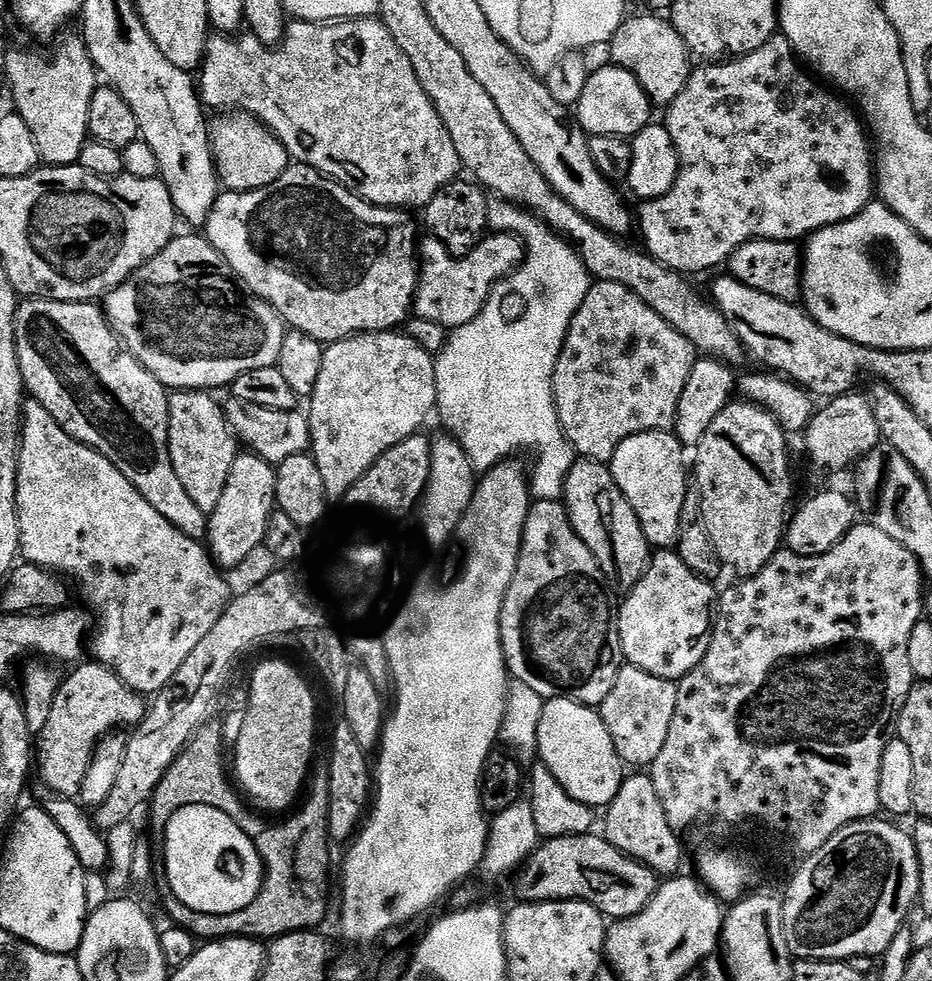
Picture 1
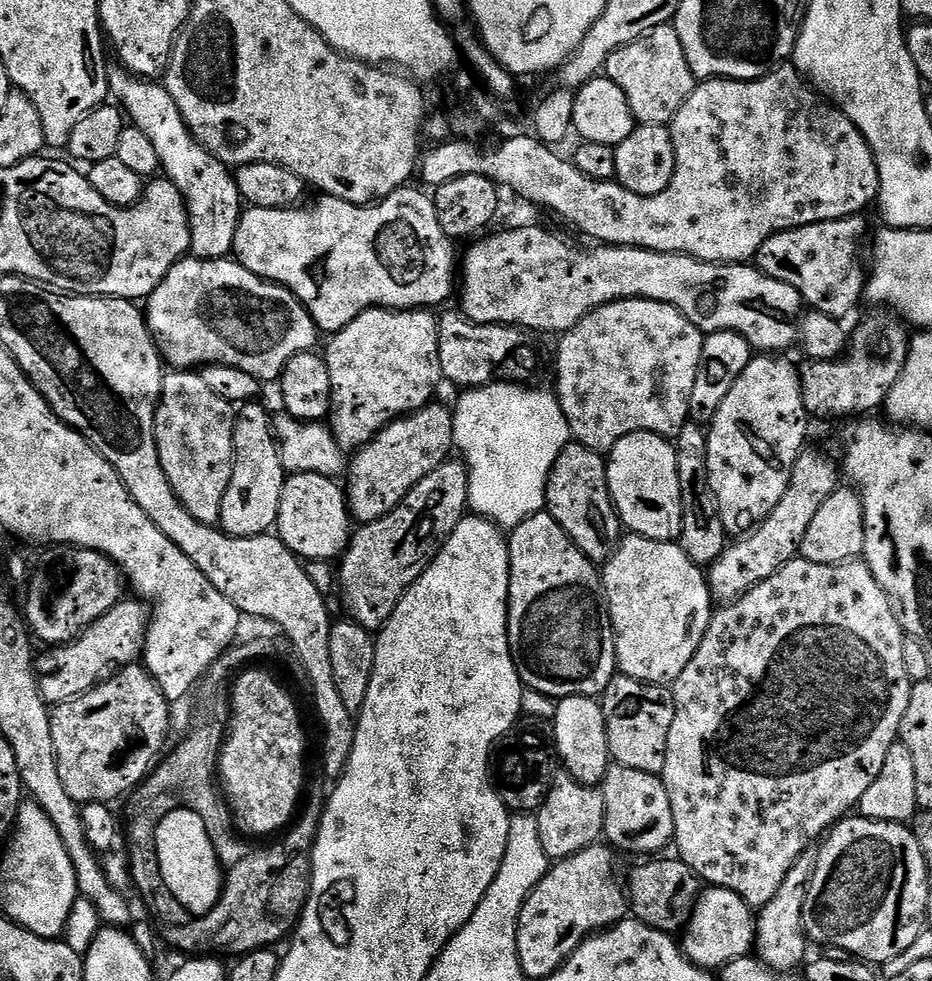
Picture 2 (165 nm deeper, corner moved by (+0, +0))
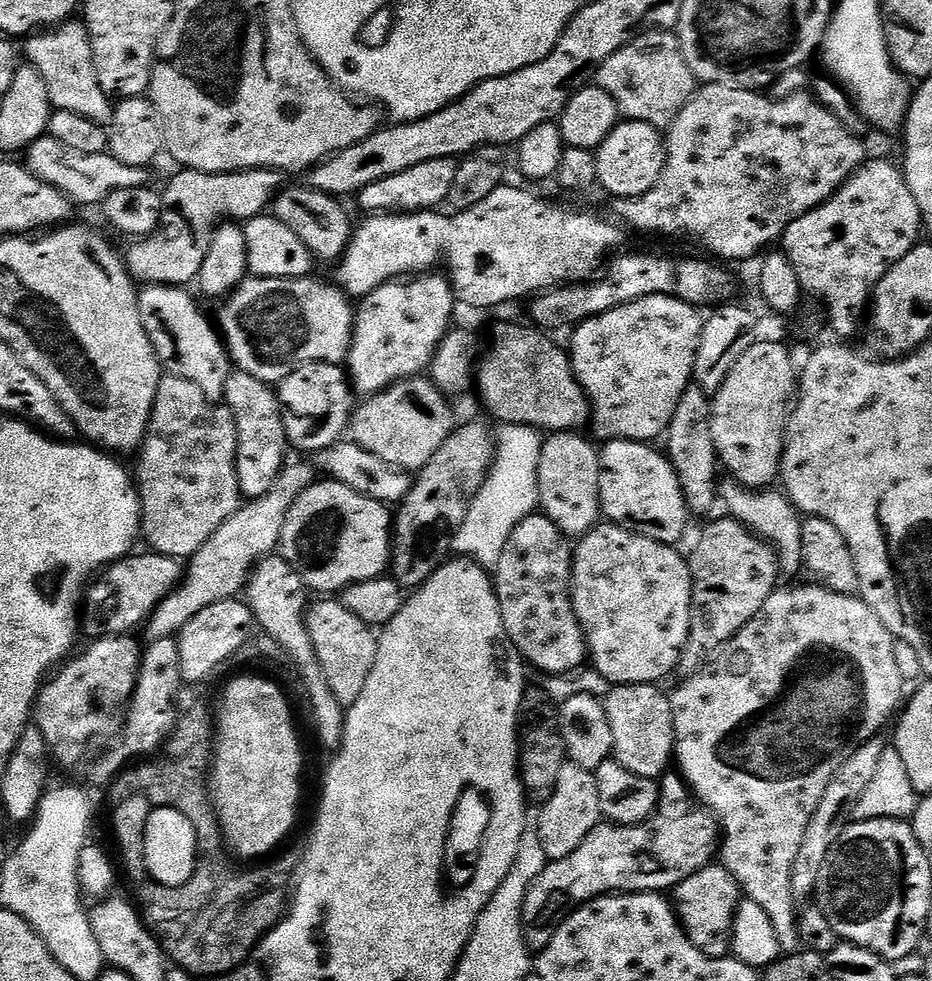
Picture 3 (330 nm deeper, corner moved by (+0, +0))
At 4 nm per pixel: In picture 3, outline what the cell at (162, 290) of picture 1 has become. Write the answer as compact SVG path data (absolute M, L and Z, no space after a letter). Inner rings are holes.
M245 278L223 301L220 312L219 331L224 347L237 369L254 374L262 382L276 386L294 370L307 364L343 365L352 346L352 331L356 325L353 301L347 292L335 283L323 284L313 278L299 280L262 280Z

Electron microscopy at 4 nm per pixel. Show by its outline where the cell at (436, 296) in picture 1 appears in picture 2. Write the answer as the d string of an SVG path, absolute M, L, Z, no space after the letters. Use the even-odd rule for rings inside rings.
M508 228L505 232L487 236L467 245L468 253L465 256L463 253L462 267L458 272L458 308L475 324L506 324L532 334L563 334L603 304L615 300L653 300L674 306L705 334L742 334L742 338L746 338L746 342L750 342L753 350L760 354L784 354L791 344L797 343L802 315L798 290L786 286L786 282L778 282L778 278L770 278L751 263L711 264L682 254L619 246L596 246L593 252L583 252L578 245L544 228Z

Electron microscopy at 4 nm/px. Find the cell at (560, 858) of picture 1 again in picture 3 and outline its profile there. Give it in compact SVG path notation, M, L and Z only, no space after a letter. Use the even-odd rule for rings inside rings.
M719 862L707 864L674 889L676 916L680 919L684 933L698 950L702 950L702 954L715 960L725 959L732 952L732 927L741 899L742 893L734 874L730 874L730 870L726 870Z

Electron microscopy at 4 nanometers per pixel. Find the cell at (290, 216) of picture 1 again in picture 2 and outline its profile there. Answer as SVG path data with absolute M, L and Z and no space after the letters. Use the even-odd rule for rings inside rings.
M405 186L400 188L394 194L390 194L384 200L377 200L376 203L370 205L363 204L351 204L345 200L339 200L333 196L321 195L320 201L317 202L313 208L304 208L305 206L293 206L290 208L253 208L249 207L247 210L241 211L240 221L238 222L238 228L234 234L234 246L232 252L234 253L235 259L240 261L240 265L246 270L250 270L255 276L261 276L264 280L269 280L272 284L281 284L286 290L290 290L298 298L298 302L302 302L302 306L310 314L310 318L315 322L317 329L321 333L328 332L327 334L335 334L341 332L346 326L350 326L350 322L354 322L354 318L358 318L358 314L362 314L367 308L394 308L397 310L403 310L406 308L422 308L427 309L429 306L436 306L432 304L444 304L448 299L453 299L454 296L454 285L458 280L458 252L456 256L457 245L451 240L449 236L442 230L442 226L438 226L438 214L436 213L436 205L433 197L429 195L427 191L419 192L418 189L412 188L413 186Z

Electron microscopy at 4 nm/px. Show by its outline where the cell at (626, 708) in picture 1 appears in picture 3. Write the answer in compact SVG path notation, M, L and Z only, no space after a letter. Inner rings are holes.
M621 684L613 687L603 701L613 734L611 755L619 764L626 766L630 774L655 781L669 771L676 750L672 701L669 693L664 693L662 689L654 684Z

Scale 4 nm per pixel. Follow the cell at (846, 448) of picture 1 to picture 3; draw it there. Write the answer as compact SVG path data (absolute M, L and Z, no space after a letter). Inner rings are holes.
M723 519L705 530L688 560L692 572L692 629L687 651L696 660L715 657L731 643L762 610L782 575L777 549L769 541L760 539L737 520Z

